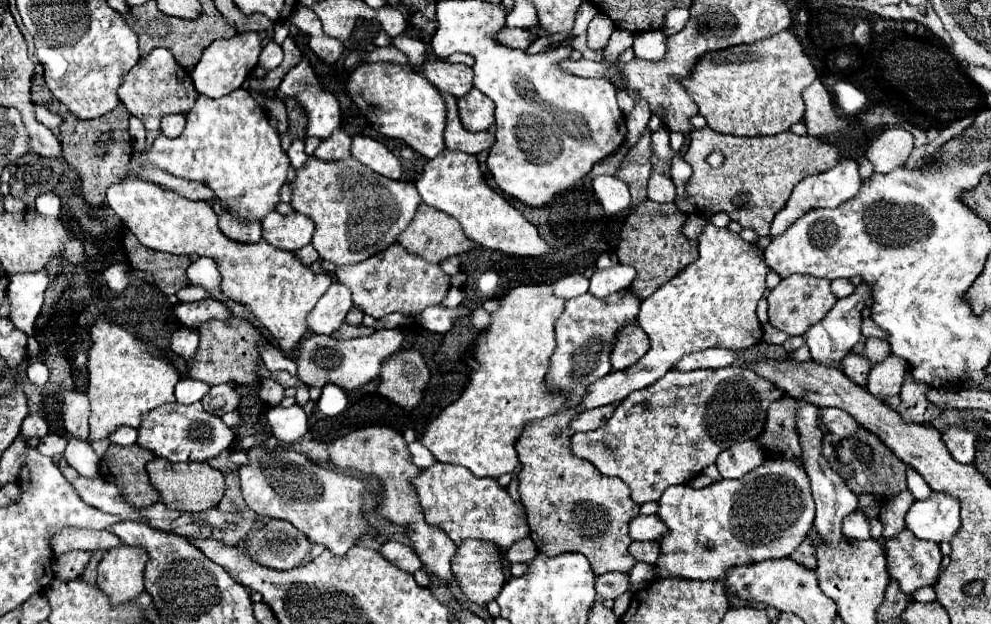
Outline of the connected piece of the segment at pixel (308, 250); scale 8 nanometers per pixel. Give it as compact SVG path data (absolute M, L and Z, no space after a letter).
M306 245L306 247L302 247L302 249L298 249L296 251L296 255L302 259L302 263L306 263L306 265L312 265L312 263L316 263L318 261L318 253L314 251L314 247L312 245Z

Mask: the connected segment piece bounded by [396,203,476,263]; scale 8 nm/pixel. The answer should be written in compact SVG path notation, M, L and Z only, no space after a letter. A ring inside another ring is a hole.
M422 203L412 219L412 223L406 227L406 231L402 231L402 235L396 239L398 245L402 245L406 251L414 253L414 255L420 255L424 257L426 261L430 263L440 263L444 261L446 257L452 257L452 255L460 255L460 253L466 253L470 249L476 247L474 241L466 239L460 223L456 219L452 219L450 215L438 211L436 207L430 207L426 203Z

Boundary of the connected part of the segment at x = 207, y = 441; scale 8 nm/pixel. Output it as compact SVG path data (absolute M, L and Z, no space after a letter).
M200 401L192 405L166 403L164 407L152 409L142 417L142 425L138 429L138 445L154 451L156 457L164 457L172 463L208 461L228 449L232 439L234 433L230 431L230 427L224 425L220 417L206 413Z

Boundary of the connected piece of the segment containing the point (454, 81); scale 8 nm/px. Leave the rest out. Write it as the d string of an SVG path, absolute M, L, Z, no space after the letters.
M428 55L420 71L438 91L448 93L456 99L464 97L472 89L474 71L464 63L448 63L444 59Z

